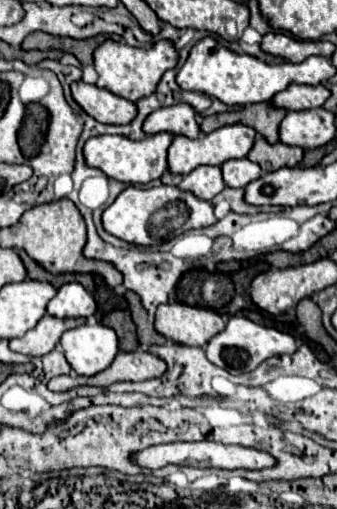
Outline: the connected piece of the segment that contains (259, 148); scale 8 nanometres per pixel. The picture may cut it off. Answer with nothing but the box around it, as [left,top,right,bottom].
[248,136,302,172]

